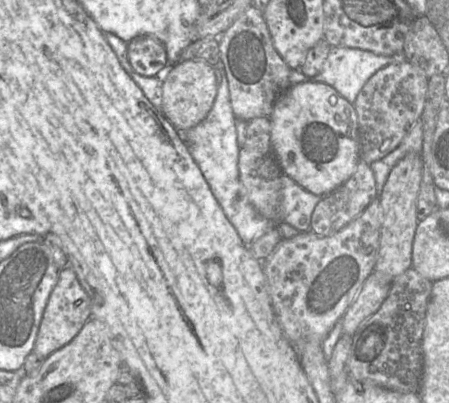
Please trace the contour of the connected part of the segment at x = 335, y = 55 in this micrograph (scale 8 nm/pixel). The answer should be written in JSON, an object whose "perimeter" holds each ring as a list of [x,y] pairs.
{"perimeter":[[[331,47],[330,52],[323,64],[321,72],[314,76],[305,76],[300,70],[291,70],[289,76],[290,85],[303,82],[324,83],[333,87],[343,98],[353,104],[357,95],[365,83],[379,69],[390,64],[405,60],[402,54],[392,56],[376,55],[370,51],[349,48],[349,47]]]}

